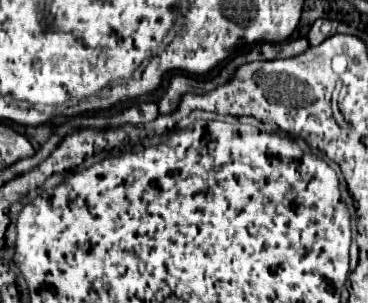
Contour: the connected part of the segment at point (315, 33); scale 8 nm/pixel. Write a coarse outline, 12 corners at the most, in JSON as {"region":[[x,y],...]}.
{"region":[[324,18],[316,20],[308,32],[312,46],[320,44],[328,32],[324,30]]}

